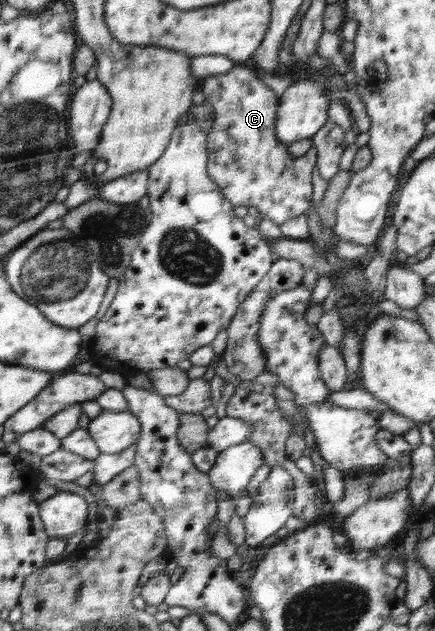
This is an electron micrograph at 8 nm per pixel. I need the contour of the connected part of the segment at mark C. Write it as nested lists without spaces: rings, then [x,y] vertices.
[[[241,64],[226,74],[202,81],[205,103],[214,108],[214,123],[209,131],[209,176],[230,203],[255,207],[260,212],[259,219],[267,218],[280,226],[304,215],[311,207],[311,173],[317,166],[317,150],[312,146],[304,158],[294,158],[287,145],[278,143],[276,124],[282,95],[262,84],[258,74],[258,69]]]

